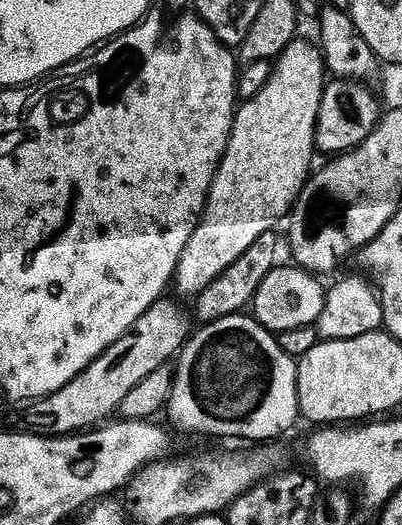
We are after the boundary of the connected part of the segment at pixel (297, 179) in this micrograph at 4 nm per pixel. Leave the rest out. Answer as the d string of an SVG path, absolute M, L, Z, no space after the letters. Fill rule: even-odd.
M298 39L292 41L291 44L282 51L280 57L276 58L273 74L271 75L271 79L267 79L263 91L259 91L259 95L255 95L250 101L244 102L244 104L236 110L233 119L233 133L229 136L229 146L225 152L225 158L221 160L221 166L217 168L217 177L213 181L212 187L209 189L209 199L205 202L205 211L201 214L201 221L197 225L197 230L191 235L191 239L187 243L187 247L183 251L183 255L177 264L175 289L177 285L179 292L186 293L190 299L193 299L204 293L206 289L210 289L212 285L237 262L239 257L247 251L247 247L251 247L251 243L255 243L255 239L259 239L259 235L274 232L274 230L278 228L276 225L279 224L288 213L290 216L291 210L296 206L297 198L300 197L301 190L309 180L311 170L314 168L312 165L313 153L315 154L315 146L317 144L317 120L319 119L321 100L325 94L326 84L327 70L325 68L325 59L321 55L320 48L318 48L314 42L312 45L309 41Z

